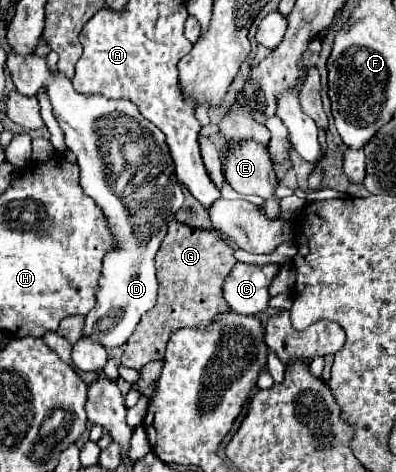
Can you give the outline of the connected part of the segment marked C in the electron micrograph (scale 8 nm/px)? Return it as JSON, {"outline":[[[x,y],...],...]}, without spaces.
{"outline":[[[237,263],[233,267],[233,271],[227,275],[227,279],[223,281],[223,299],[227,301],[229,309],[235,313],[243,313],[243,315],[257,315],[259,311],[263,311],[269,303],[269,285],[271,285],[275,275],[279,273],[279,265],[267,265],[267,267],[259,267],[259,265],[247,265],[247,263]]]}

